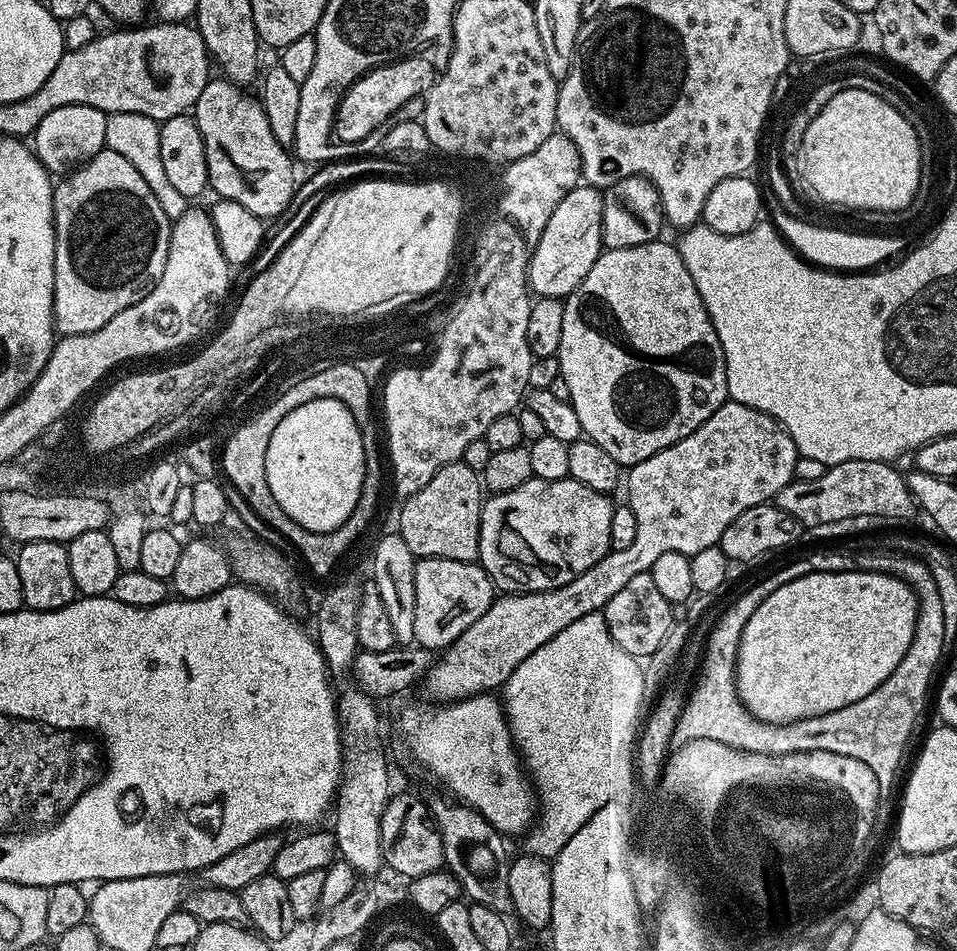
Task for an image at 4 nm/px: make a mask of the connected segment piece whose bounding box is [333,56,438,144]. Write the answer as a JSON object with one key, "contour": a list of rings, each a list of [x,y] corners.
{"contour":[[[409,56],[379,65],[360,76],[340,97],[333,124],[333,137],[344,144],[356,144],[372,135],[374,128],[412,98],[427,95],[436,81],[438,70],[424,56]]]}

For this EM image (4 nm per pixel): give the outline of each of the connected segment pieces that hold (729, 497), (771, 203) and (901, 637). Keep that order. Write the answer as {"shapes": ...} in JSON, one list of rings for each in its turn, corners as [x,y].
{"shapes":[[[[731,398],[725,400],[722,406],[718,406],[718,410],[714,410],[714,414],[710,414],[710,418],[706,418],[706,422],[702,422],[702,426],[698,426],[698,430],[686,434],[686,438],[682,438],[674,446],[670,446],[666,450],[658,450],[658,454],[654,454],[642,462],[631,465],[627,469],[626,488],[628,484],[628,500],[626,500],[626,507],[634,510],[634,519],[638,522],[638,531],[634,533],[634,542],[630,542],[630,546],[626,550],[609,551],[607,556],[601,558],[594,566],[590,566],[590,570],[578,574],[578,578],[574,578],[574,582],[566,582],[566,586],[558,586],[549,592],[521,592],[519,594],[497,595],[493,599],[492,605],[486,610],[486,614],[482,614],[482,618],[478,618],[478,622],[474,622],[474,626],[470,626],[454,643],[449,644],[447,648],[443,649],[441,656],[444,657],[441,660],[439,657],[433,663],[432,669],[426,673],[422,681],[424,692],[428,695],[425,697],[432,702],[455,702],[465,700],[468,696],[492,694],[497,690],[503,689],[505,682],[510,678],[510,674],[514,674],[516,667],[526,658],[530,658],[530,654],[534,654],[534,650],[538,650],[538,646],[546,646],[546,642],[550,642],[550,638],[554,638],[554,634],[560,633],[561,630],[566,630],[566,626],[570,626],[570,622],[578,622],[578,618],[586,618],[586,614],[594,614],[604,609],[606,602],[610,602],[610,598],[614,598],[614,594],[618,594],[618,590],[622,590],[622,586],[626,586],[626,582],[630,582],[630,578],[634,578],[643,572],[651,572],[654,562],[658,562],[660,555],[677,552],[678,554],[693,556],[698,554],[698,550],[717,547],[722,534],[726,530],[726,526],[730,526],[730,522],[734,522],[734,518],[738,518],[738,514],[743,514],[745,510],[750,510],[750,506],[758,506],[759,504],[775,501],[777,494],[795,477],[797,459],[798,453],[794,442],[790,438],[790,434],[777,420],[770,418],[764,412],[759,412],[750,406],[740,404],[737,400]]],[[[769,188],[763,191],[762,204],[767,215],[768,212],[771,215],[769,216],[771,223],[779,229],[781,236],[791,245],[793,251],[798,253],[805,261],[826,270],[867,271],[889,261],[886,259],[890,257],[890,259],[893,259],[905,251],[905,237],[900,234],[890,236],[849,234],[841,232],[839,228],[820,227],[814,223],[806,223],[796,216],[789,215],[776,198],[774,191]]],[[[811,570],[802,578],[795,578],[784,586],[778,586],[772,594],[762,598],[762,606],[750,614],[746,622],[746,630],[742,630],[742,642],[736,651],[736,693],[751,716],[757,716],[768,724],[789,724],[802,718],[810,718],[818,714],[830,714],[834,710],[842,710],[842,706],[850,706],[850,702],[858,702],[858,698],[866,698],[870,690],[878,690],[894,670],[906,658],[910,650],[910,642],[914,642],[914,626],[918,602],[916,592],[901,576],[892,576],[889,572],[817,572]]]]}

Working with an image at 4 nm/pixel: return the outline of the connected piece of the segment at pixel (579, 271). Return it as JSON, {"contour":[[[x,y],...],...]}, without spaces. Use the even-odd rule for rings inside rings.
{"contour":[[[577,186],[570,190],[555,207],[528,257],[526,279],[528,287],[537,297],[566,298],[590,274],[594,262],[602,251],[601,189]]]}

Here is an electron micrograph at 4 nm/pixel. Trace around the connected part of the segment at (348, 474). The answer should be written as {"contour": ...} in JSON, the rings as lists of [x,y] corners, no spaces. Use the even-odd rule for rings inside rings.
{"contour":[[[334,398],[308,400],[274,426],[264,455],[266,482],[274,502],[298,526],[311,532],[329,532],[350,518],[365,484],[364,436],[360,428],[350,410]]]}

